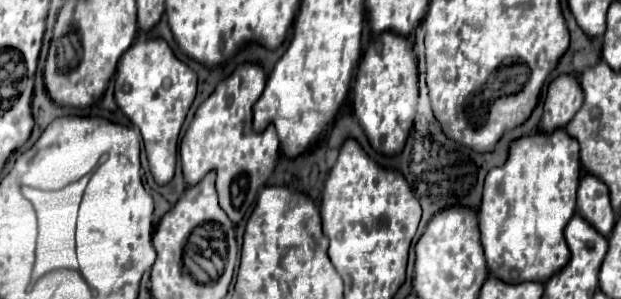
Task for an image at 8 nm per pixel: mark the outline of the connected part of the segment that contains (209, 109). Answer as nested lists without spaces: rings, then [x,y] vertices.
[[[257,64],[239,66],[227,80],[223,80],[215,92],[199,106],[191,126],[187,128],[181,146],[181,168],[187,186],[195,186],[209,172],[215,172],[215,186],[219,192],[221,208],[233,224],[241,222],[249,206],[255,202],[259,190],[273,174],[279,160],[279,138],[275,130],[261,134],[251,128],[251,110],[261,90],[265,88],[265,72]]]

